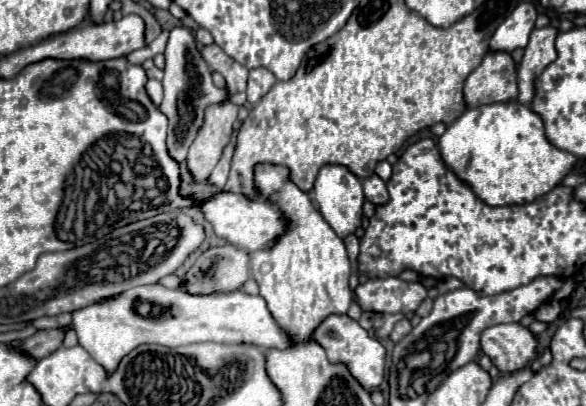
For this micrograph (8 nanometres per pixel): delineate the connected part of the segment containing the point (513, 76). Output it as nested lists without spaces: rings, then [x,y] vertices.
[[[489,51],[465,81],[469,107],[517,101],[517,71],[507,51]]]

